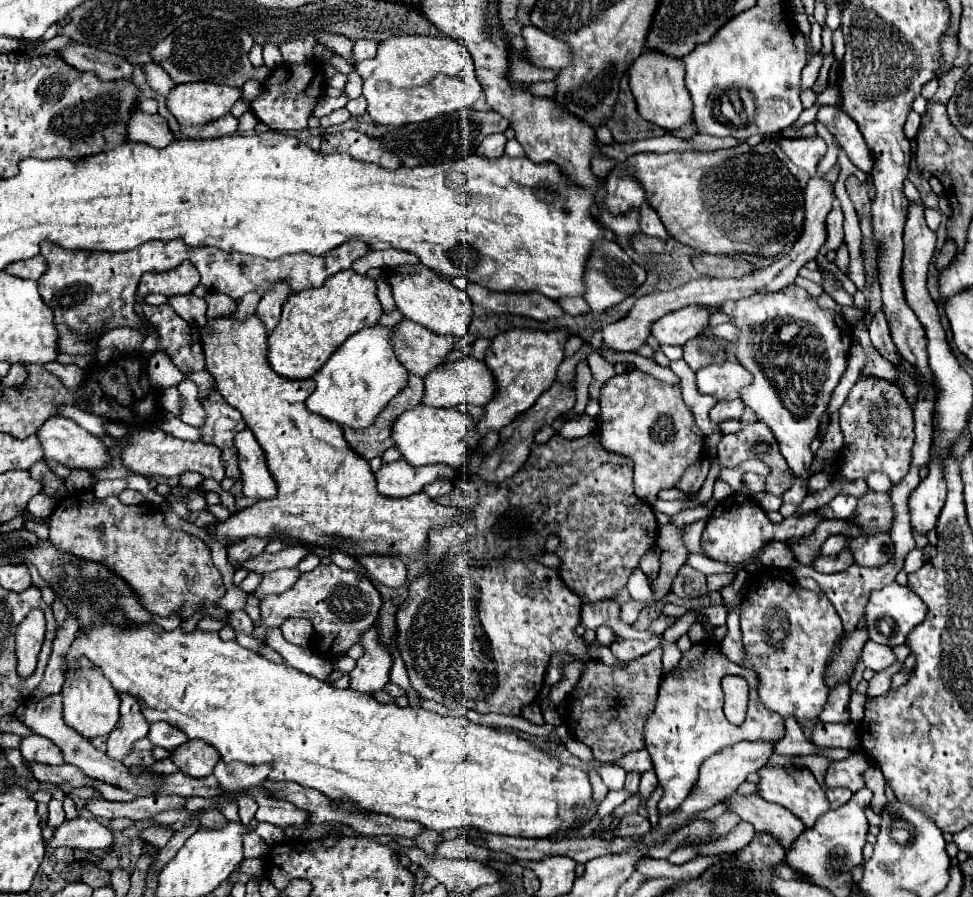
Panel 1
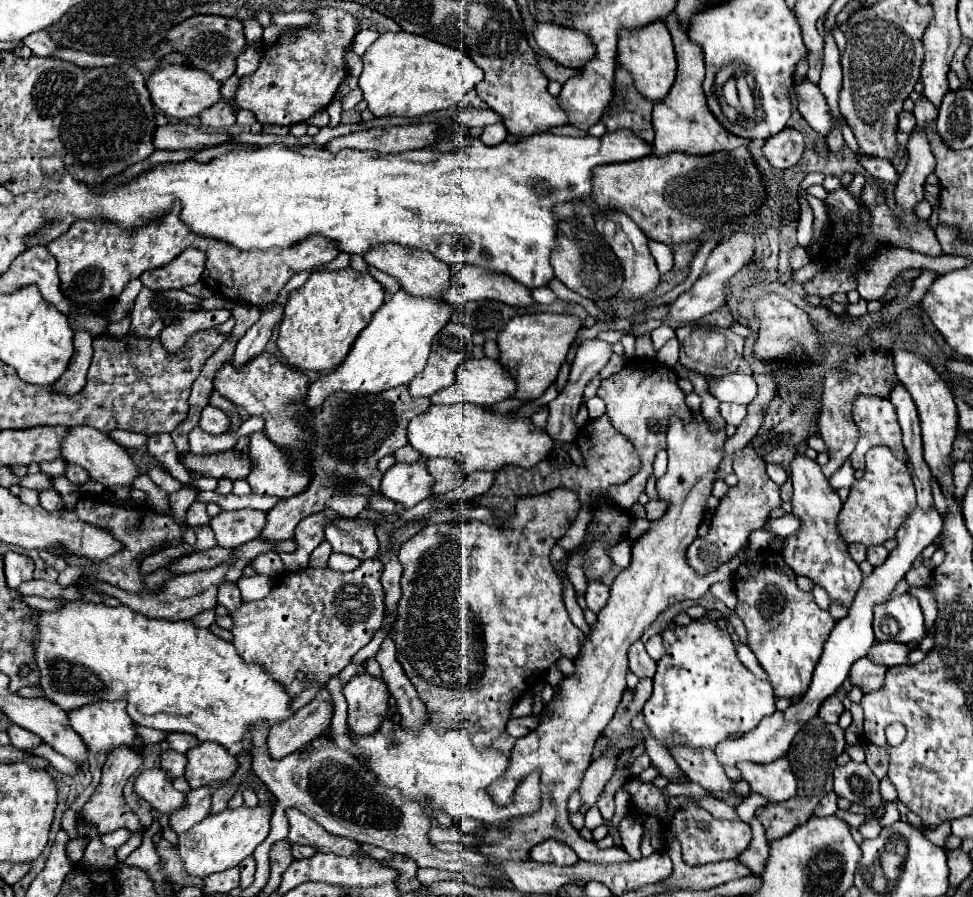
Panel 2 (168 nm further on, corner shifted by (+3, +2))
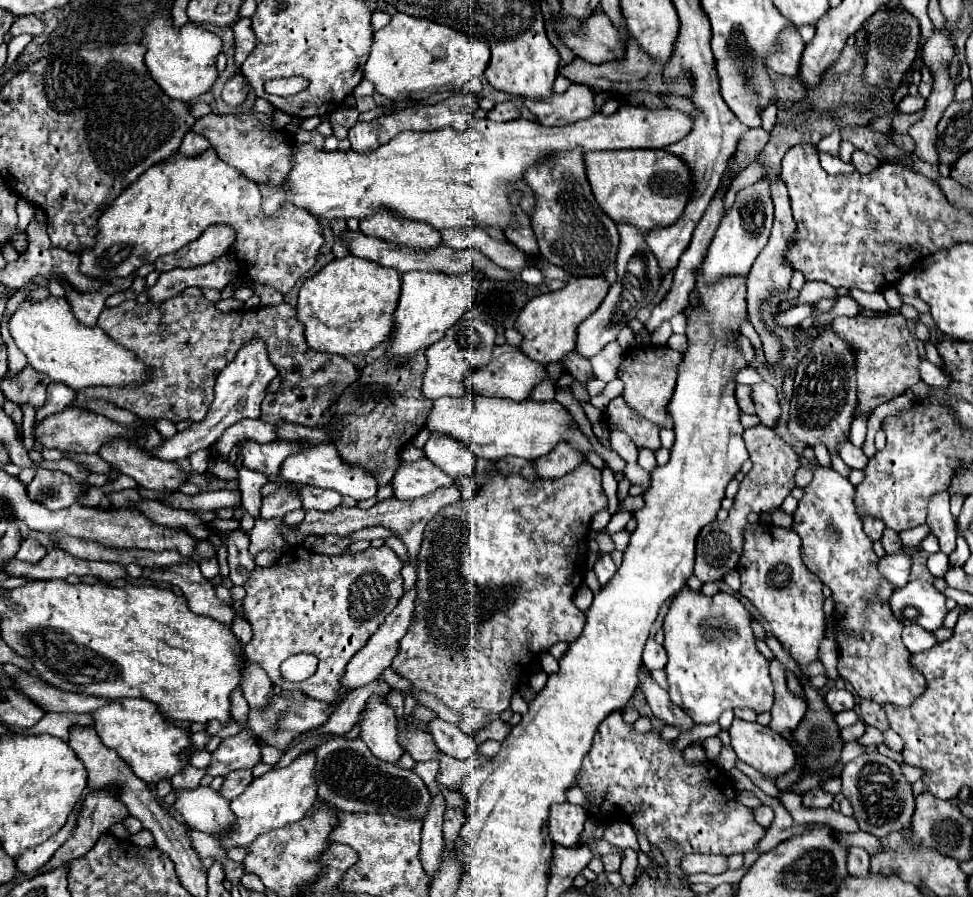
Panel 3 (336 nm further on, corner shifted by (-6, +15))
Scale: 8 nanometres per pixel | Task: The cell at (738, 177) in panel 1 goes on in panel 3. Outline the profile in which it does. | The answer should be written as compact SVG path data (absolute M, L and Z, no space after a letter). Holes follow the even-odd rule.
M609 150L583 156L589 186L597 204L615 224L633 224L647 232L655 226L671 226L685 210L693 192L691 170L665 150Z

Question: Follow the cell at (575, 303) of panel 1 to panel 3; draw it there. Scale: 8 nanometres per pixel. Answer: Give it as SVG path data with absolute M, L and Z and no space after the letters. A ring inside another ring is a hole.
M527 266L527 268L521 270L521 280L525 284L541 284L543 282L543 274L535 266Z

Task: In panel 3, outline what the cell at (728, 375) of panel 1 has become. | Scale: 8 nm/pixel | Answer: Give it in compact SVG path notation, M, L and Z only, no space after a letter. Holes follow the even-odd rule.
M761 382L761 384L753 384L751 396L753 396L761 424L775 430L777 420L781 416L781 402L779 402L779 396L777 396L777 390L771 384Z

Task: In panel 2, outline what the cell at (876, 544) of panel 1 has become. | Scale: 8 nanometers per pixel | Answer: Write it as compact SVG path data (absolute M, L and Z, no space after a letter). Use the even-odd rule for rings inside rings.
M878 545L878 547L868 547L866 561L868 561L868 563L872 563L874 567L876 567L876 565L882 565L882 563L886 561L886 557L888 557L886 547L882 547L882 545Z

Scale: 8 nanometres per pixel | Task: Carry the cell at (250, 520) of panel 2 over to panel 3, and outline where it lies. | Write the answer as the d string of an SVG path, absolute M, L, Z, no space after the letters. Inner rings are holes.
M283 482L283 484L285 484L285 492L273 492L273 494L263 498L261 518L265 518L265 520L269 520L269 518L283 518L287 512L303 508L301 500L297 500L297 492L289 492L289 488L295 482Z

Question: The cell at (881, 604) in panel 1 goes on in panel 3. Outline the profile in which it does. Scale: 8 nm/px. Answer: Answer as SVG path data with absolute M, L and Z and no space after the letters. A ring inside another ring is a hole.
M913 580L903 588L897 588L891 594L891 610L893 614L905 622L905 624L919 624L925 630L937 630L943 626L943 620L947 616L947 606L945 606L945 596L929 582L925 580ZM915 606L919 610L917 620L907 620L903 618L903 608Z

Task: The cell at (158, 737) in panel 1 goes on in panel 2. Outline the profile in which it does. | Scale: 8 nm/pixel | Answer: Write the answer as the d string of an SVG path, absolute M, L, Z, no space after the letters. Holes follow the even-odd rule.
M166 733L166 743L170 745L170 749L174 749L178 753L186 753L188 749L196 747L200 741L188 733Z

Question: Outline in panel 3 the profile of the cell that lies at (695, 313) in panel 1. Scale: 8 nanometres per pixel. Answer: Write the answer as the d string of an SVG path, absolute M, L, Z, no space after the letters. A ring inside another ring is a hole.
M761 178L759 182L745 186L737 192L733 206L725 212L721 218L721 224L717 228L717 234L709 246L707 258L703 262L703 276L709 282L715 282L725 276L733 274L747 274L753 266L753 260L759 256L759 252L765 248L769 240L773 224L773 202L771 202L771 190L769 180Z

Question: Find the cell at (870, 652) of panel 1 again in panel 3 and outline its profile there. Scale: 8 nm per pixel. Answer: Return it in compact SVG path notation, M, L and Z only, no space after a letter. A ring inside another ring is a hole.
M913 624L903 628L903 642L911 654L917 654L933 648L937 644L937 638L933 632L925 632L925 628L917 628L917 624Z

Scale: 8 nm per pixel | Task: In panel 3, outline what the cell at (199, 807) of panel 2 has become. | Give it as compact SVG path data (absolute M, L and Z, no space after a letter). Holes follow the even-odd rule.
M237 770L237 772L231 772L231 774L225 776L225 784L223 784L221 796L227 798L227 800L233 800L233 798L237 798L251 782L253 782L251 770Z

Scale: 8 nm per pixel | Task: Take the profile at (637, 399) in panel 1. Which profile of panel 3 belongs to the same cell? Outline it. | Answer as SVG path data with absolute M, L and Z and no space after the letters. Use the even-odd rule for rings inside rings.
M645 346L627 350L623 362L619 366L617 378L623 380L625 402L643 418L655 422L659 428L673 428L673 420L667 412L667 404L673 396L675 380L677 380L677 364L681 362L683 354L671 350L669 346Z

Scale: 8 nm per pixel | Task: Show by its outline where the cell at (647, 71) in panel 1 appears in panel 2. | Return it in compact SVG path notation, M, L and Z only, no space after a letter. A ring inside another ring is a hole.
M656 21L638 31L622 29L620 39L618 39L618 63L626 71L630 71L640 95L648 97L652 103L662 101L670 93L672 83L676 79L676 55L674 55L672 37L666 25L662 21Z

